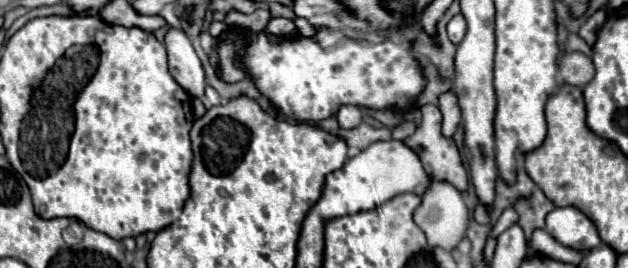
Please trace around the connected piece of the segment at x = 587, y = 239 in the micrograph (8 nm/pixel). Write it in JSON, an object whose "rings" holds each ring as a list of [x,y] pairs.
{"rings":[[[573,206],[553,208],[547,214],[545,230],[563,246],[569,246],[581,252],[587,252],[603,244],[595,224],[581,210]]]}

